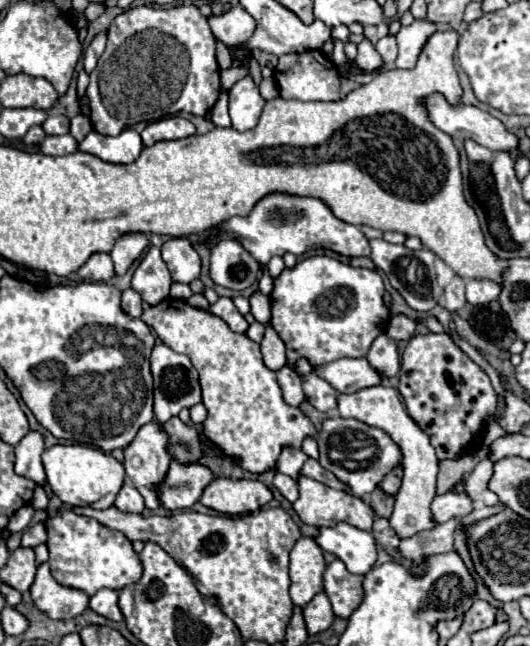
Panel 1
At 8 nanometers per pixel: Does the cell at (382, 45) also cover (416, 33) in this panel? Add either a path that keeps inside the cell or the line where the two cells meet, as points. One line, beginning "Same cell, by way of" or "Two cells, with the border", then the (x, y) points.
Two cells, with the border (393, 66), (398, 56), (398, 44), (396, 35)

